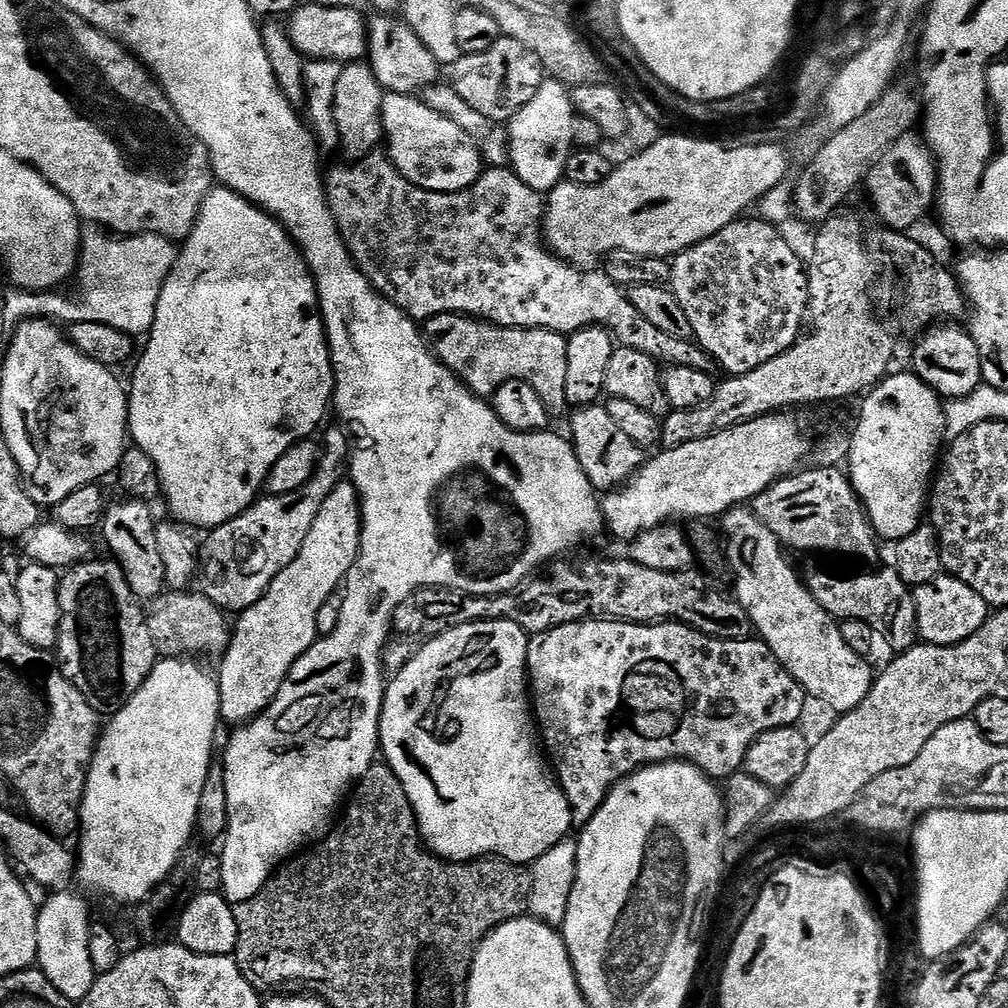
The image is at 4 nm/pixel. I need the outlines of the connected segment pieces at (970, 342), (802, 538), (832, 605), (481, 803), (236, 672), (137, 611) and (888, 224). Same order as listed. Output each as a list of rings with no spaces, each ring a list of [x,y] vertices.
[[[944,322],[927,329],[920,338],[912,352],[910,368],[919,380],[926,382],[926,386],[933,388],[945,401],[969,396],[981,387],[982,362],[978,346],[974,346],[974,338],[967,330],[955,323]]]
[[[814,466],[809,472],[803,472],[784,477],[757,496],[754,501],[756,516],[779,538],[785,549],[841,552],[860,560],[874,559],[878,545],[876,530],[868,520],[860,497],[852,489],[851,479],[839,467]]]
[[[887,566],[881,572],[868,572],[865,576],[852,576],[849,580],[839,580],[836,576],[812,576],[807,577],[806,587],[809,594],[822,606],[829,616],[837,621],[861,620],[870,626],[874,626],[877,637],[884,640],[893,648],[893,653],[899,654],[909,652],[916,647],[920,631],[918,630],[918,618],[916,617],[916,607],[912,597],[913,589],[896,573],[895,567]]]
[[[479,620],[473,624],[466,626],[458,626],[451,628],[449,632],[443,632],[441,636],[434,636],[425,639],[423,643],[417,647],[415,654],[410,658],[410,662],[406,662],[406,666],[402,666],[402,670],[397,676],[391,677],[387,681],[384,690],[384,705],[380,711],[380,747],[379,751],[382,753],[383,763],[387,764],[389,768],[394,770],[394,774],[398,778],[398,782],[402,782],[402,786],[408,795],[408,801],[412,807],[412,812],[416,815],[416,827],[420,829],[420,835],[427,847],[431,849],[435,855],[442,860],[449,862],[467,862],[469,860],[478,860],[481,858],[499,858],[508,860],[511,864],[523,864],[531,866],[535,864],[536,859],[542,854],[546,854],[546,850],[550,850],[557,844],[558,841],[565,839],[569,835],[570,830],[573,831],[574,825],[572,822],[572,815],[568,809],[568,803],[564,797],[564,791],[560,789],[559,783],[554,779],[553,773],[550,771],[549,765],[546,763],[543,755],[536,756],[536,744],[538,748],[538,732],[534,727],[534,712],[530,707],[530,685],[526,679],[528,675],[528,641],[530,637],[528,633],[523,632],[514,622],[502,622],[501,620]]]
[[[341,482],[322,502],[322,510],[318,510],[318,518],[314,518],[298,558],[274,578],[258,603],[239,613],[240,621],[235,621],[228,649],[219,661],[220,719],[225,725],[243,726],[261,716],[278,694],[294,662],[316,643],[318,610],[347,581],[348,571],[360,556],[361,527],[360,502],[354,498],[353,485]]]
[[[111,558],[96,559],[75,565],[60,576],[60,638],[56,641],[54,652],[55,655],[60,655],[60,672],[88,699],[90,706],[97,713],[114,714],[119,708],[126,706],[126,702],[130,702],[134,694],[138,694],[142,682],[146,682],[152,668],[158,663],[158,653],[154,638],[150,638],[145,609],[140,609],[143,608],[141,601],[130,590],[123,570]]]
[[[915,131],[907,132],[864,177],[863,187],[868,188],[872,208],[880,215],[885,229],[907,233],[928,211],[933,211],[938,200],[938,169],[936,157],[927,143]]]

